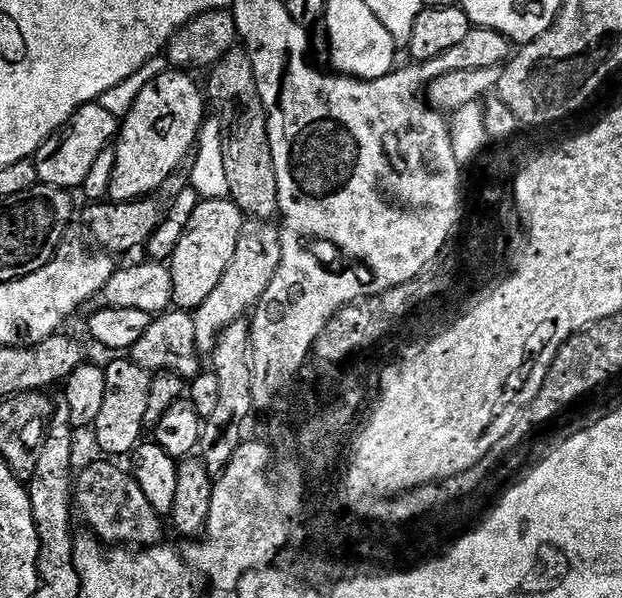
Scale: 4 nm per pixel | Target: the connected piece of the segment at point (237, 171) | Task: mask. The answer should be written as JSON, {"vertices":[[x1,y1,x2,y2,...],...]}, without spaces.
{"vertices":[[234,47,230,53,223,55,219,64,208,70,207,77,209,77,207,101,222,125,222,161,229,187,229,197,240,207,246,218,268,222,273,219,273,216,276,218,279,213,277,204,279,183,275,179,275,159,271,155,267,111,263,107,263,99,259,95,259,87,255,83,255,71,251,67,251,59,244,48]]}

